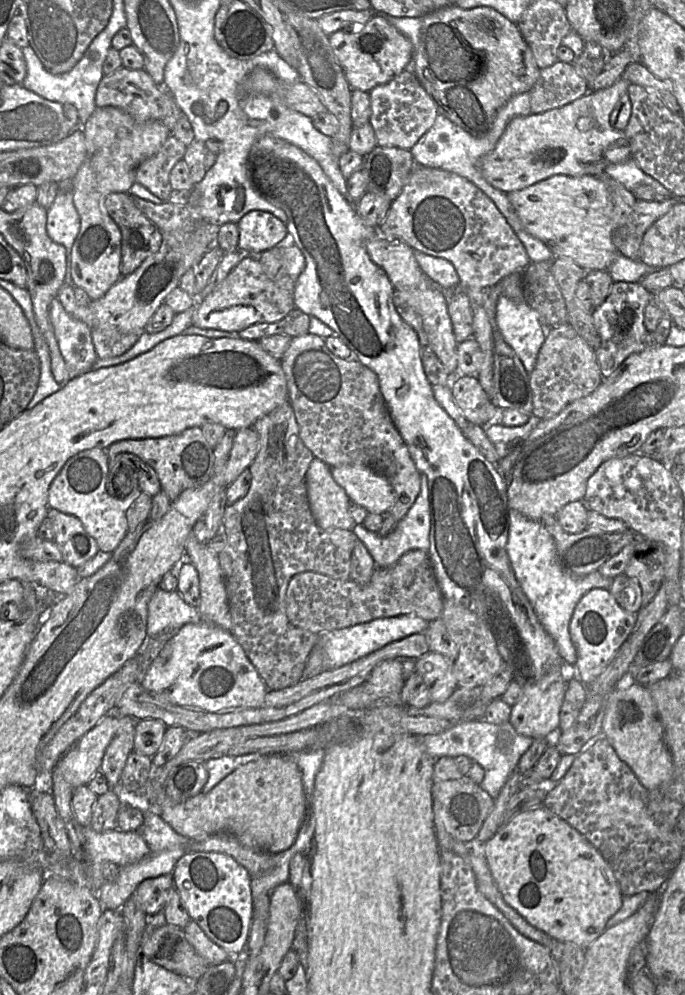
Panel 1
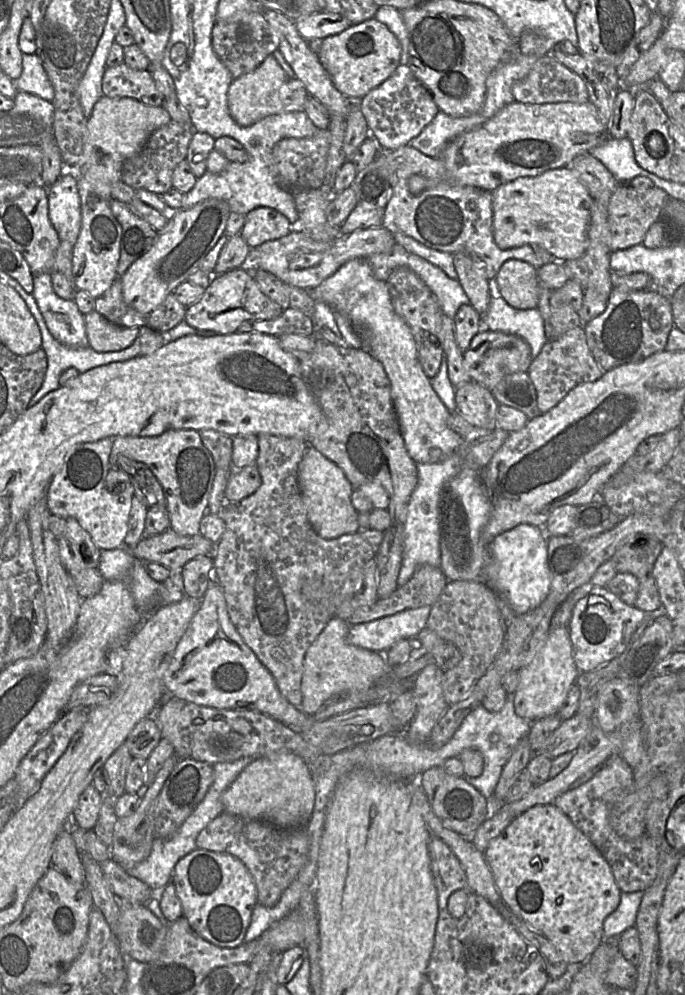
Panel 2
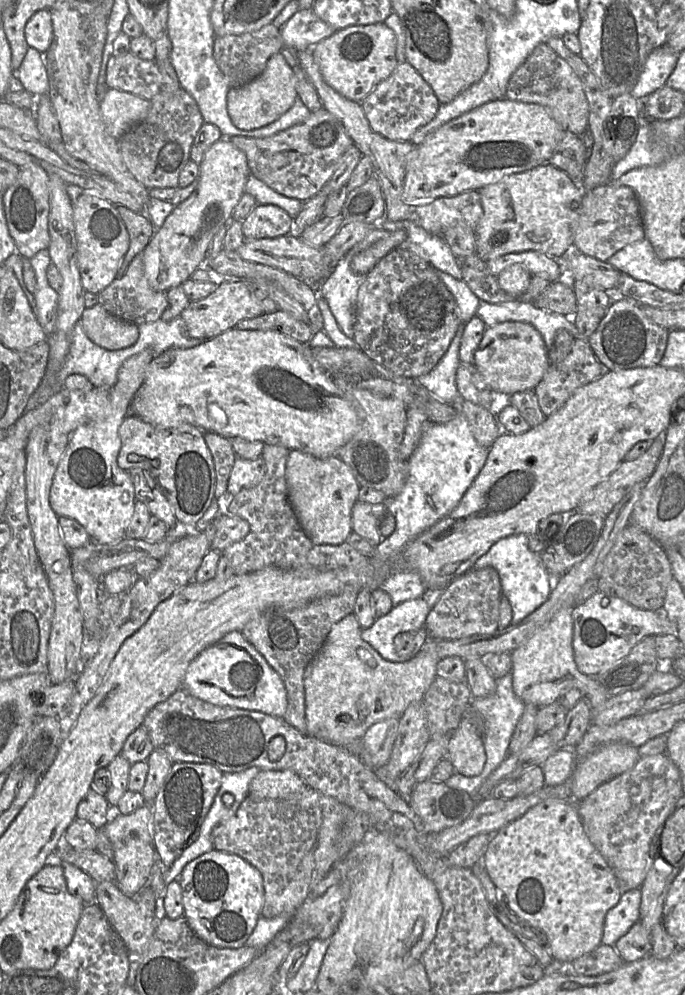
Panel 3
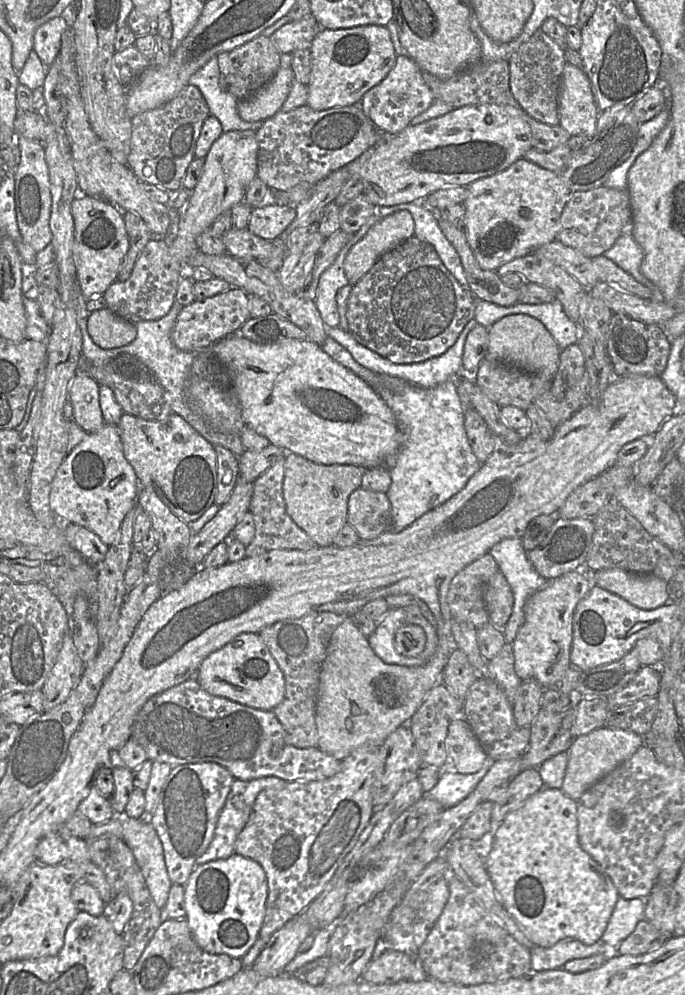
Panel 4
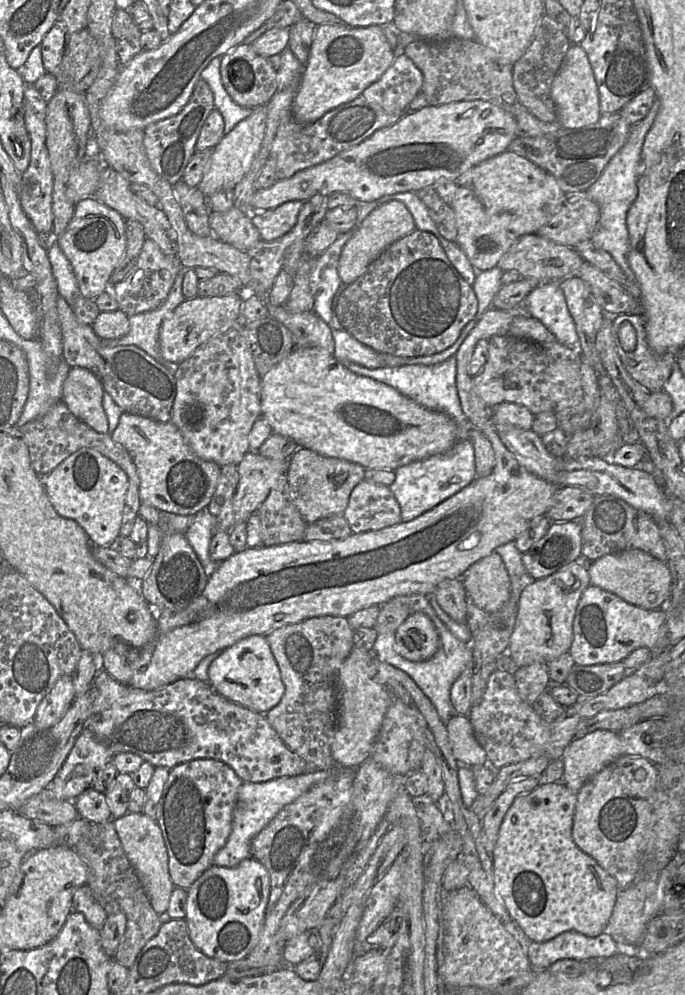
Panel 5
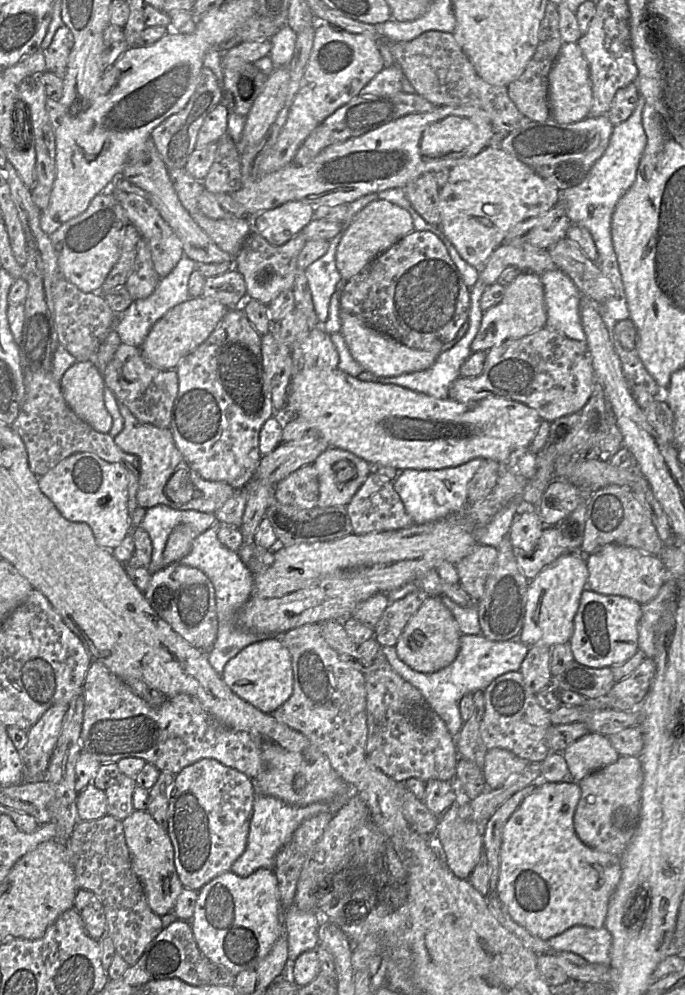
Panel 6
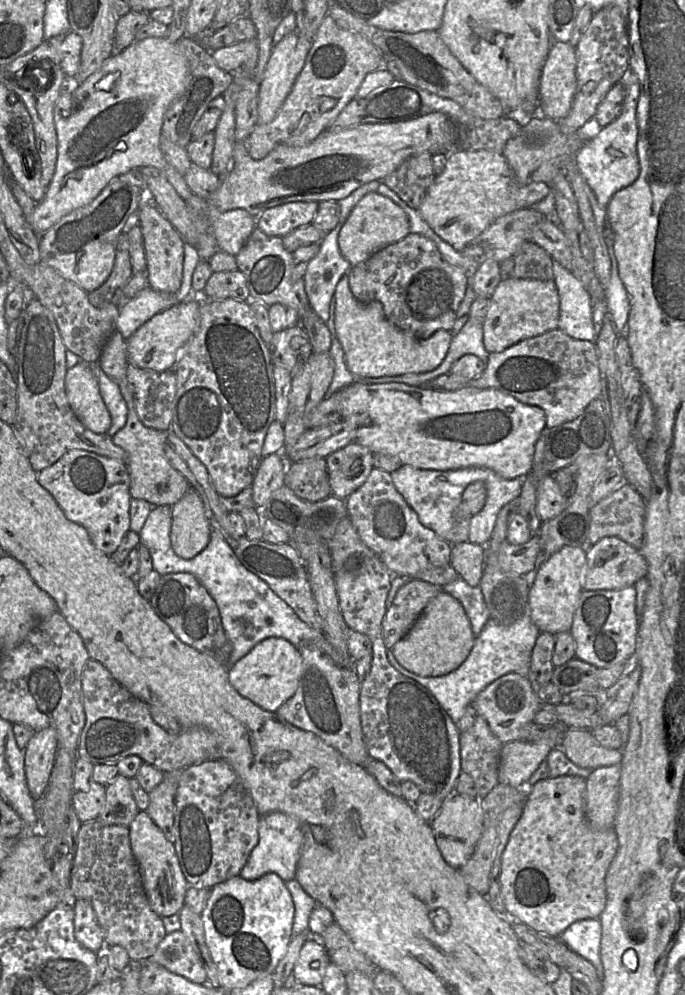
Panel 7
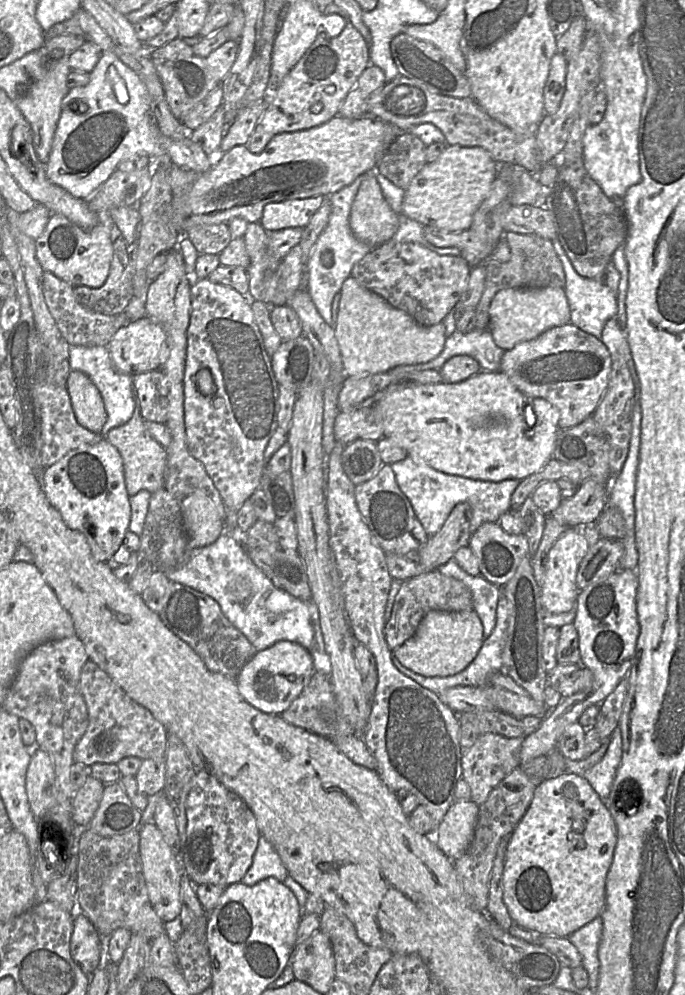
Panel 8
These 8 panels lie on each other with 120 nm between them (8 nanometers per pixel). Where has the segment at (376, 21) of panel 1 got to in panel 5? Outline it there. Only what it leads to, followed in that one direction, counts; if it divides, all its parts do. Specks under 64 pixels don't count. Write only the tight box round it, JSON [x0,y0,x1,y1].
[292,24,395,123]

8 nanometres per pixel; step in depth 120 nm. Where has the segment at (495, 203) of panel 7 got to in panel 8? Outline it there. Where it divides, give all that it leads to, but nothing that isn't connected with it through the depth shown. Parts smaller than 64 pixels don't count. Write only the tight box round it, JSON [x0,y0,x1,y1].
[402,145,499,233]

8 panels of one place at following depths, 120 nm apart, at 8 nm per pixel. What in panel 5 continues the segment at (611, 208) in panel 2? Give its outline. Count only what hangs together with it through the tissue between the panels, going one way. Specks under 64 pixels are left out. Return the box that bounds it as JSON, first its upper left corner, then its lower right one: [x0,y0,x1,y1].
[536,191,600,249]

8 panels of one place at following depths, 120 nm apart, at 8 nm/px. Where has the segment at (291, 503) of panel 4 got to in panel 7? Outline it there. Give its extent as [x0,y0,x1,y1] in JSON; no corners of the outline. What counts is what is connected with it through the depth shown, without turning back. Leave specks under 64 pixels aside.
[325,442,374,500]

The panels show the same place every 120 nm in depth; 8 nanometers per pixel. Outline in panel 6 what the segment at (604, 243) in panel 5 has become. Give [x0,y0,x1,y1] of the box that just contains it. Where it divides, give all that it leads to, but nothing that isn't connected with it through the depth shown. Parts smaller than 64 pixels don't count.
[557,94,647,323]

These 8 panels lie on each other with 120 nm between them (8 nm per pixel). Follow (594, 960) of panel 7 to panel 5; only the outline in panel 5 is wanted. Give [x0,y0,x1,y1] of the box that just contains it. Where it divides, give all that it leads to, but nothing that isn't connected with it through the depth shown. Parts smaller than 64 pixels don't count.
[528,931,617,970]

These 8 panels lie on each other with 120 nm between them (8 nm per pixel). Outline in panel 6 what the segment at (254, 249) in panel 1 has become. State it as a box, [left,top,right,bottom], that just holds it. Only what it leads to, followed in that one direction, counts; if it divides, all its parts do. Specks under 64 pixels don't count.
[253,201,315,245]

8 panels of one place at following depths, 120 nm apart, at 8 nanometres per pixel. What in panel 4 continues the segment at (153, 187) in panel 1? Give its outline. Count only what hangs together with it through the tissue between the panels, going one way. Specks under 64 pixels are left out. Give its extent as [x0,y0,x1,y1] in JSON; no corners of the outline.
[128,85,209,193]

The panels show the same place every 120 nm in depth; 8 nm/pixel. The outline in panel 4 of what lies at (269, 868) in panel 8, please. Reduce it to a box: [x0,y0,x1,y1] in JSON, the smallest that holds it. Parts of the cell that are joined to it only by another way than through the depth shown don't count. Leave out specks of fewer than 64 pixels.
[196,776,287,866]

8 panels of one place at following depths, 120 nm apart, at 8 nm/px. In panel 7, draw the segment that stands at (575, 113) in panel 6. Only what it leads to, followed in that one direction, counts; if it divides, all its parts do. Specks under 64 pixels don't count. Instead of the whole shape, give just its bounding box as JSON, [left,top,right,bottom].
[538,42,577,120]

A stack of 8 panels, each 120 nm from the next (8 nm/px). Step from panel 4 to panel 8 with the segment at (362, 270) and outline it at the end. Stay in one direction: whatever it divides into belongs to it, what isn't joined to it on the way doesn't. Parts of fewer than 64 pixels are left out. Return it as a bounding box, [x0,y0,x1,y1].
[349,171,399,249]

